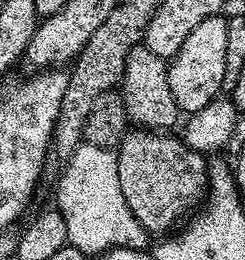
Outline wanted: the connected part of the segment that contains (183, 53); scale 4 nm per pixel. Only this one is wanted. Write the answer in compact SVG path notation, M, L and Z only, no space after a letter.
M216 16L209 20L201 20L193 32L185 39L185 44L170 59L167 71L169 72L169 88L173 92L173 100L177 100L180 111L190 116L201 112L205 104L209 104L220 97L225 80L225 48L227 46L225 28L227 18Z

